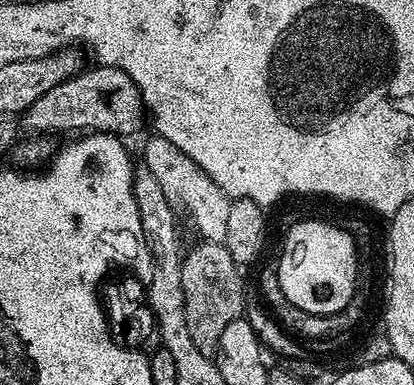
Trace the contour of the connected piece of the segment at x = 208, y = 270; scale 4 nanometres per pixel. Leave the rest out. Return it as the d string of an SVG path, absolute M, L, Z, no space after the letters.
M219 240L200 241L192 250L183 254L182 263L182 291L186 295L186 327L190 327L190 335L198 351L202 355L212 357L218 347L218 339L222 339L222 330L226 323L241 320L244 309L244 281L240 278L241 266L236 265L231 258L230 251Z

